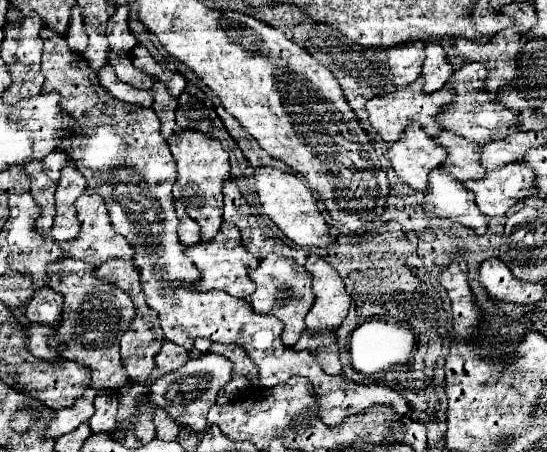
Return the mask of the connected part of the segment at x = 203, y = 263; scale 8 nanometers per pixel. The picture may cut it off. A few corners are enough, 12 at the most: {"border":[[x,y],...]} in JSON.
{"border":[[240,231],[218,235],[186,255],[202,271],[196,291],[220,289],[248,301],[260,263]]}

